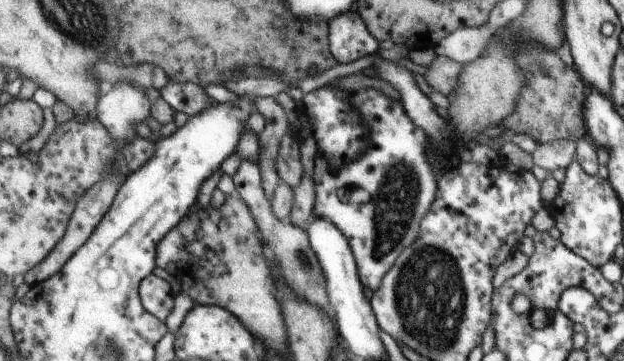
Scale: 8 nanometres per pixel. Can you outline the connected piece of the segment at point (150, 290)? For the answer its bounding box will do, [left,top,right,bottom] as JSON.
[139,274,175,321]

